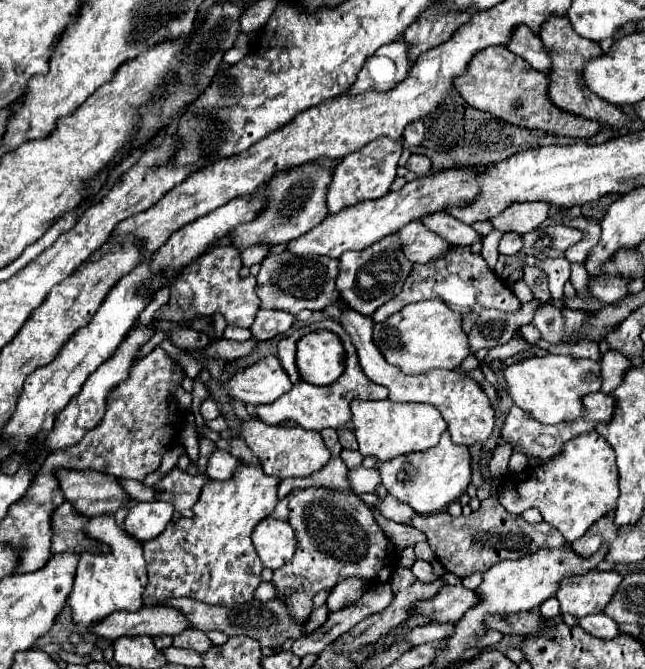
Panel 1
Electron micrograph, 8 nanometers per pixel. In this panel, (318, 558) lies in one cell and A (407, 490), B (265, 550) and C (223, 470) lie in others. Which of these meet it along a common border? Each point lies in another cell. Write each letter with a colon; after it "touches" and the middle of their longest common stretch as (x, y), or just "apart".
A: apart
B: touches (295, 546)
C: apart

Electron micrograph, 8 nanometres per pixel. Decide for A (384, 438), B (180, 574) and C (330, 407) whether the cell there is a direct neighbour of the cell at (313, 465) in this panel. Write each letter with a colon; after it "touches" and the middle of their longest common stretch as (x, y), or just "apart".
A: apart
B: touches (269, 474)
C: touches (304, 428)

